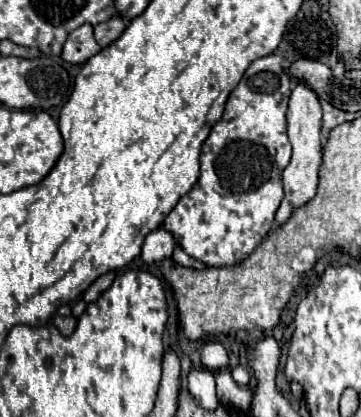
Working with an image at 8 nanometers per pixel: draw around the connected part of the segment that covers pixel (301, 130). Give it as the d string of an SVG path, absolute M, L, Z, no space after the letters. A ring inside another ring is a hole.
M298 79L298 83L292 89L286 119L288 119L288 139L292 143L292 159L290 159L290 165L282 173L284 201L280 205L280 211L276 213L276 223L278 225L284 223L296 207L304 205L308 199L312 199L316 195L318 169L322 165L322 145L320 145L322 107L320 107L318 95L304 83L304 79Z

